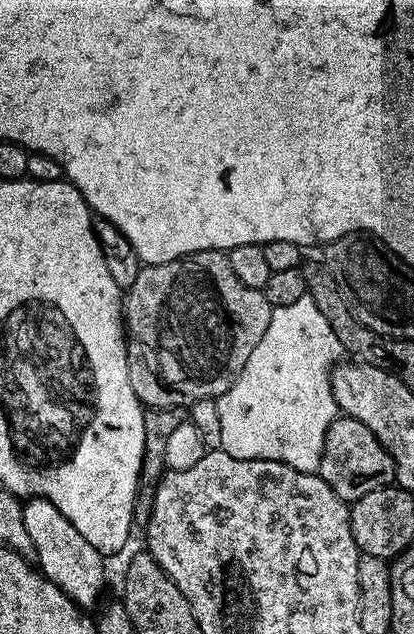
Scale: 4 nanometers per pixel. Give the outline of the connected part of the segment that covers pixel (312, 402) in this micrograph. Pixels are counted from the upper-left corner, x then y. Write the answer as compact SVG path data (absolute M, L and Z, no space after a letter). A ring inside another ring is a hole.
M305 297L295 300L293 304L273 307L268 328L264 328L260 344L252 348L248 364L244 364L232 388L228 388L228 392L216 399L217 412L220 414L221 449L237 459L270 459L288 464L297 471L315 473L324 448L324 436L340 414L332 392L330 372L343 354L343 348L332 332L332 326L312 299Z

